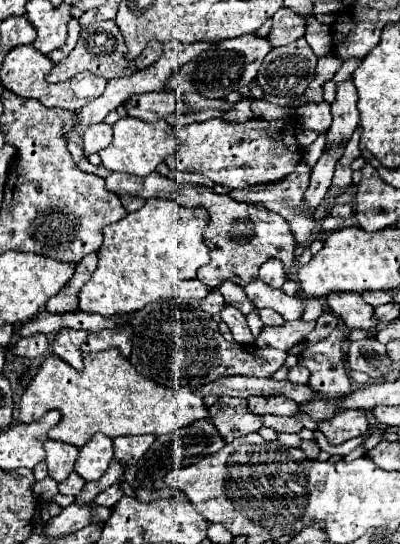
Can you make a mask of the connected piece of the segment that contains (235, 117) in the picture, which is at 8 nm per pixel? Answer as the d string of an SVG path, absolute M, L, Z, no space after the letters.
M252 99L238 101L231 110L224 113L222 119L234 123L244 123L253 119L253 113L250 108L252 101Z

